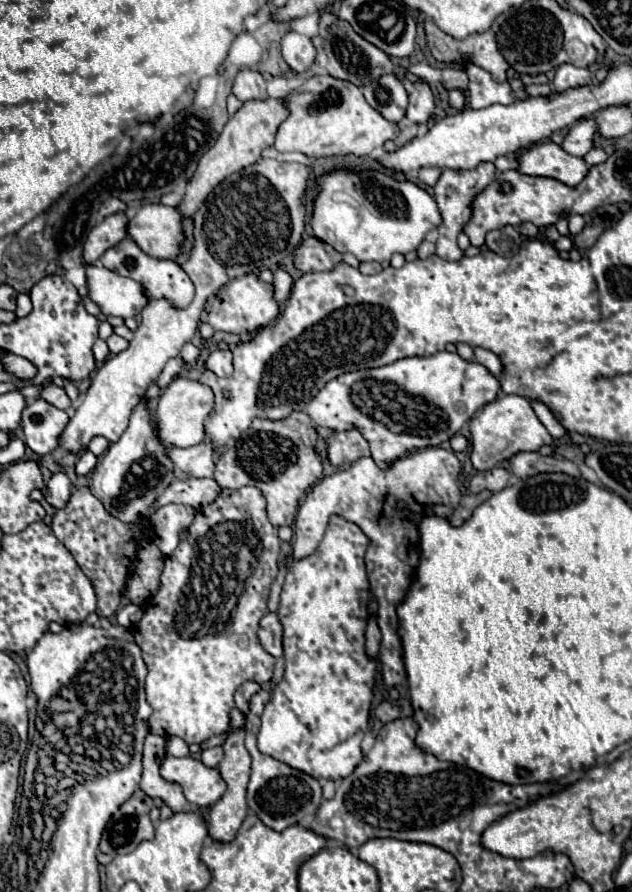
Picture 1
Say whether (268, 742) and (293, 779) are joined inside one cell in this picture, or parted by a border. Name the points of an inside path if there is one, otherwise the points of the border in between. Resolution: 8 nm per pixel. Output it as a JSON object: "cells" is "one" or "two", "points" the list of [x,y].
{"cells":"two","points":[[271,689],[270,701],[265,705],[263,714],[260,716],[261,726],[257,737],[259,751],[320,780]]}

